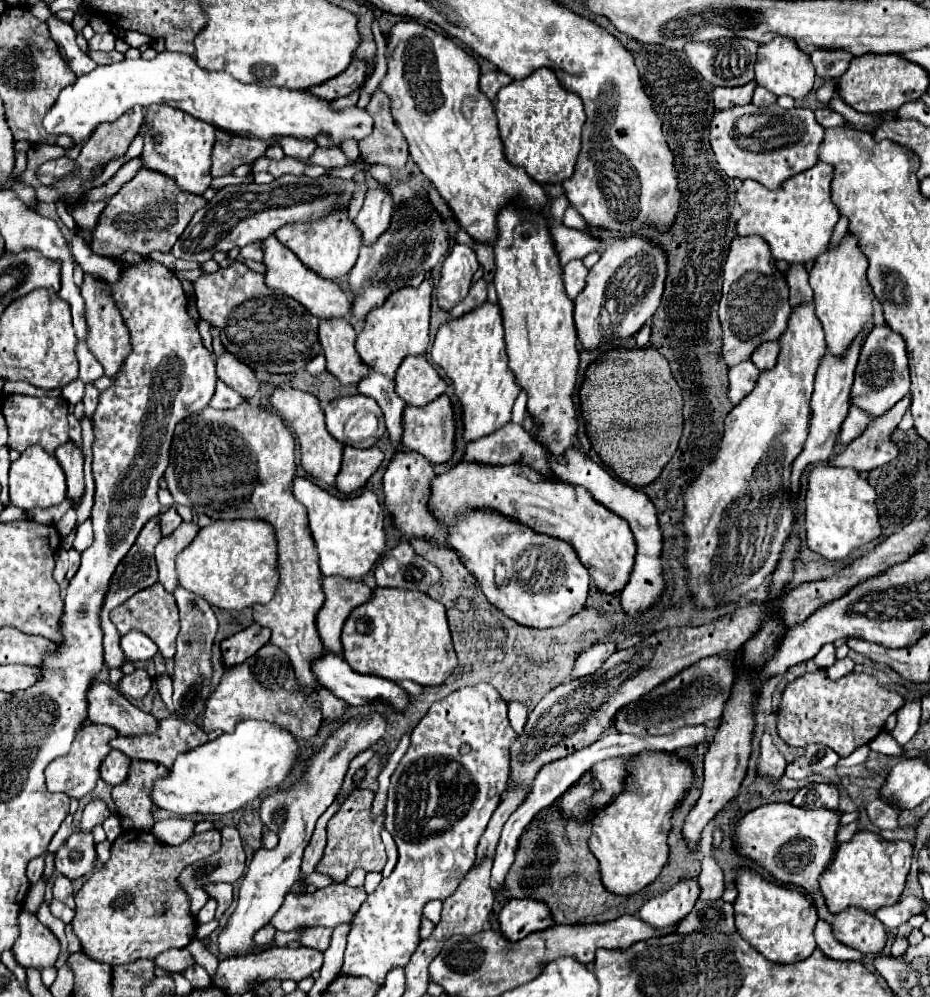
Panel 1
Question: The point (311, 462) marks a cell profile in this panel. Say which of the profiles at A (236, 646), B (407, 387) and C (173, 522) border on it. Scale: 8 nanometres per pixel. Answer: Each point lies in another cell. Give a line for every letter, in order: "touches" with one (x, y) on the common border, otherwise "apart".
A: apart
B: apart
C: apart

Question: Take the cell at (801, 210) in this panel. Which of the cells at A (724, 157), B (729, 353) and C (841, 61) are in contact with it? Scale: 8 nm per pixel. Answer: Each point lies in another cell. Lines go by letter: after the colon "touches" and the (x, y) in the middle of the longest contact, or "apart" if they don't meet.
A: touches (782, 183)
B: touches (764, 240)
C: apart

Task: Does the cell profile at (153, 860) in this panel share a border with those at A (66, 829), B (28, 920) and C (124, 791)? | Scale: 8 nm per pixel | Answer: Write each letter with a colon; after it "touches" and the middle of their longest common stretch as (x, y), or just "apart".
A: apart
B: apart
C: touches (141, 830)

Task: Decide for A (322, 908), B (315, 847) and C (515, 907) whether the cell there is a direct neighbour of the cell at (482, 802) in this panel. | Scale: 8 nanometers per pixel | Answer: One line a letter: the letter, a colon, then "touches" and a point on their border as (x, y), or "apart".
A: touches (359, 908)
B: apart
C: apart

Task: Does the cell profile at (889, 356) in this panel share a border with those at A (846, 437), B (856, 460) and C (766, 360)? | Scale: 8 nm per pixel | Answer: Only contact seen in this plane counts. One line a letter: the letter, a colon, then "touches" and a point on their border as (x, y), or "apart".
A: touches (864, 410)
B: touches (892, 406)
C: apart

